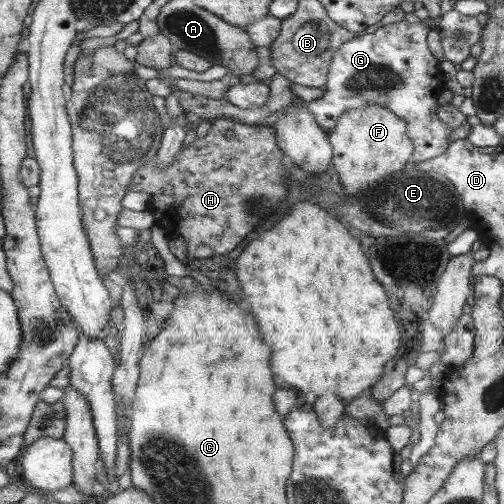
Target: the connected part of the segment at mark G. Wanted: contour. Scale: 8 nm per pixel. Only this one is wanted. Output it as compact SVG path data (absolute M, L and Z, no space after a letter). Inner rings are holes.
M403 19L379 27L372 33L362 32L339 46L330 62L322 96L305 103L319 127L328 131L347 110L377 103L406 121L407 136L414 143L413 164L443 154L447 150L445 138L449 130L435 116L435 100L441 78L435 76L437 62L427 50L427 32L429 26L425 22L409 23Z

